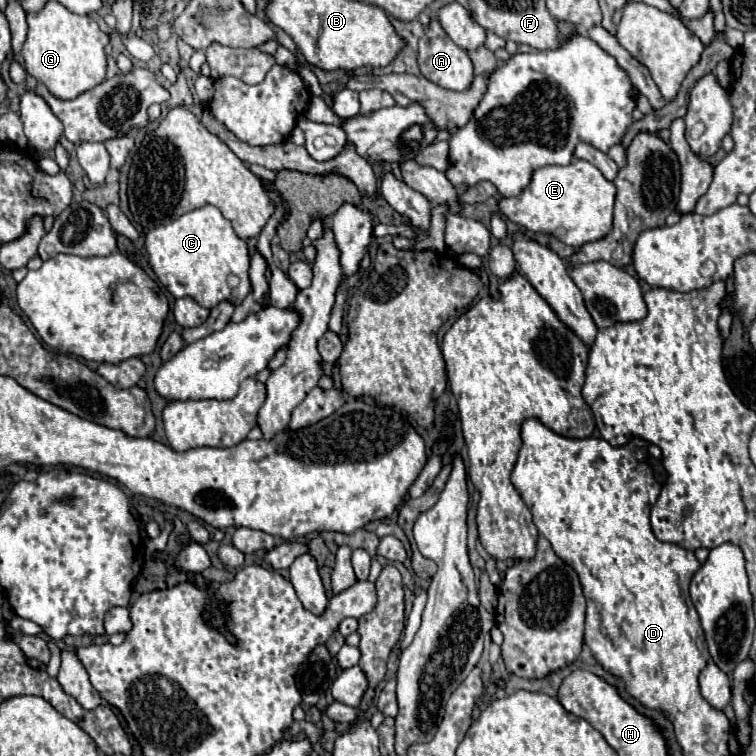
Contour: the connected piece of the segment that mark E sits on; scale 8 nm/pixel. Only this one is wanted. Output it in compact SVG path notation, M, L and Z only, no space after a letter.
M574 158L568 166L544 166L532 176L532 182L516 198L504 198L500 212L514 224L532 230L546 232L570 246L584 246L588 242L604 238L612 228L612 208L616 198L614 182L606 180L596 166Z

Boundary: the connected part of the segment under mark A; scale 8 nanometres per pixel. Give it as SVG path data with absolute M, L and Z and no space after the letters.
M436 18L420 38L418 68L424 78L448 90L466 90L474 78L466 50L448 38Z

